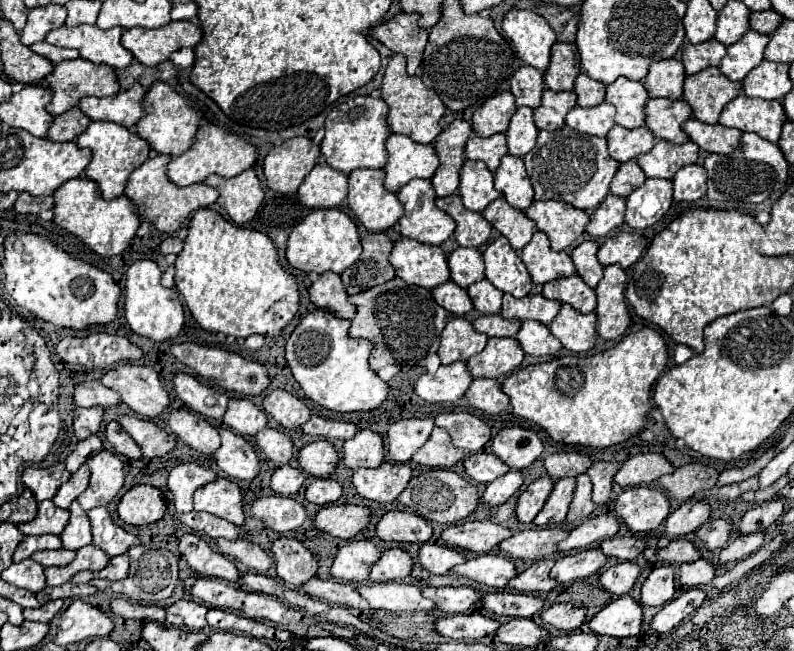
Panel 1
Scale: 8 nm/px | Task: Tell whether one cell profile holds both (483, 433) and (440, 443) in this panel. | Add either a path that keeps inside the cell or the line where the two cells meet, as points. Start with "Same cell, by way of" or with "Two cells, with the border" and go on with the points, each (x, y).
Two cells, with the border (436, 426), (445, 429), (449, 433), (453, 445), (466, 451), (466, 454), (468, 454)

